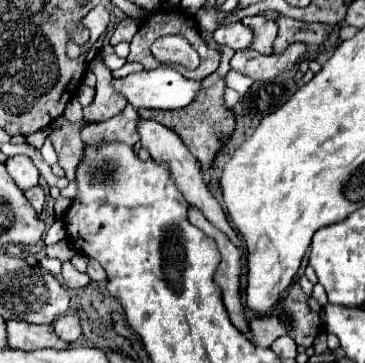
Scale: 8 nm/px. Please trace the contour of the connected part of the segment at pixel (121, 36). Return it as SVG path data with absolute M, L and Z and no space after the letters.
M126 17L126 19L114 29L110 45L118 45L120 41L132 41L132 37L136 35L136 31L138 31L138 21Z

